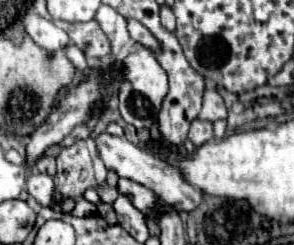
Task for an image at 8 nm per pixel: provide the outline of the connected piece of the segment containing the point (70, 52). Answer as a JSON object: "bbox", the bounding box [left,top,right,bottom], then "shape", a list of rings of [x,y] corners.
{"bbox":[67,46,87,70],"shape":[[[67,46],[67,58],[73,62],[73,66],[77,68],[77,70],[85,70],[87,68],[87,60],[85,60],[85,54],[77,48],[77,46]]]}

